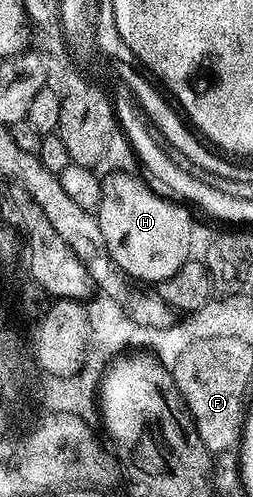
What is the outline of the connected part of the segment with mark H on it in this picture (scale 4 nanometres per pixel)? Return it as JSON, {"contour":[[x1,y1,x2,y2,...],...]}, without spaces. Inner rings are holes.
{"contour":[[115,174,111,179,103,182,103,195,97,217,101,224,101,236,105,236,105,244,109,248,111,258,120,270,136,283,158,284,173,276,192,257,190,212,192,213,186,205,163,198,151,190,142,177,134,178,131,174]]}

